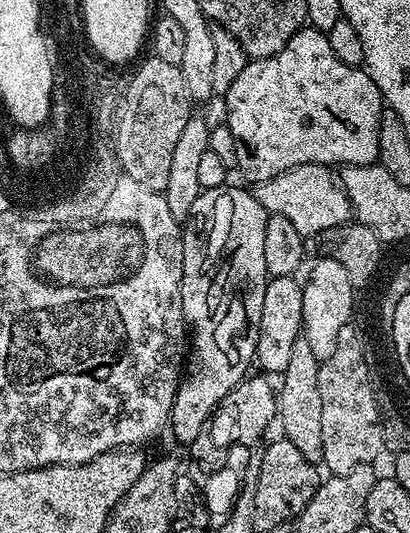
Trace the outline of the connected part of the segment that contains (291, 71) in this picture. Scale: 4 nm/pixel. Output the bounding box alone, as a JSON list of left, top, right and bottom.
[223,27,383,182]

